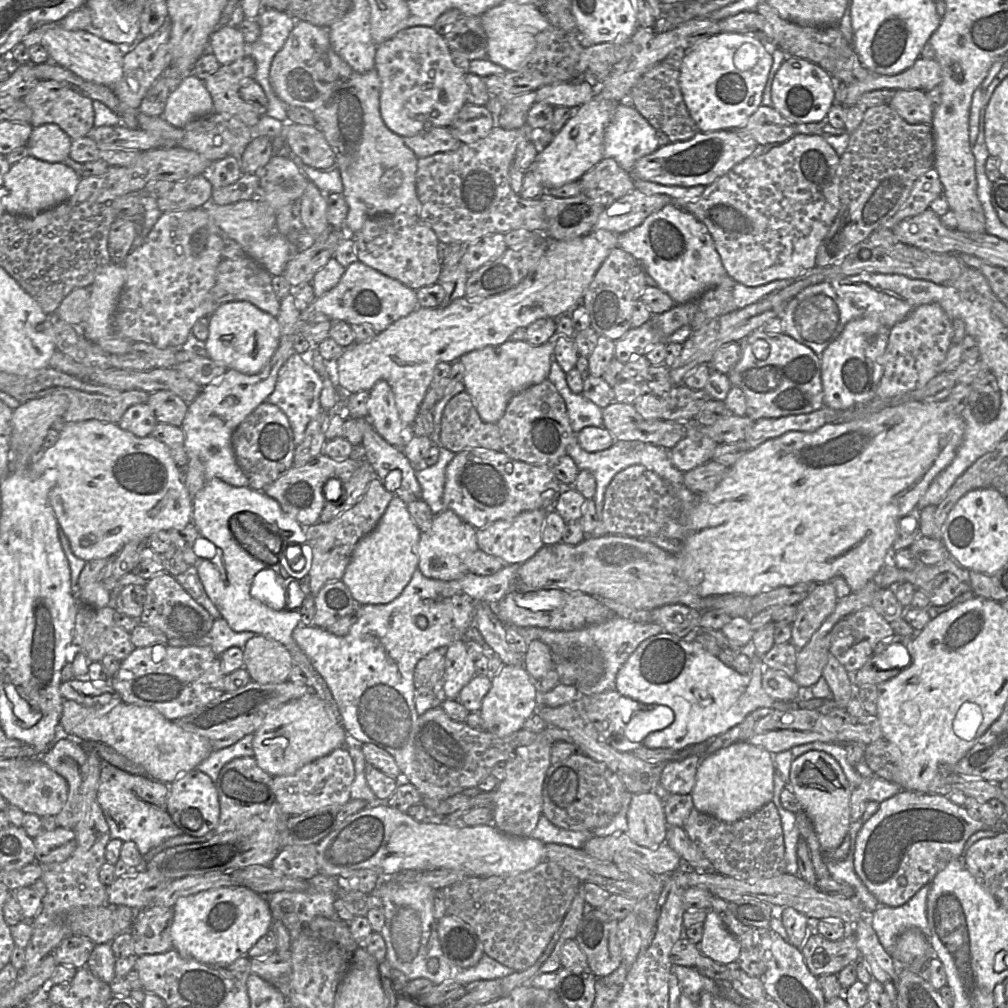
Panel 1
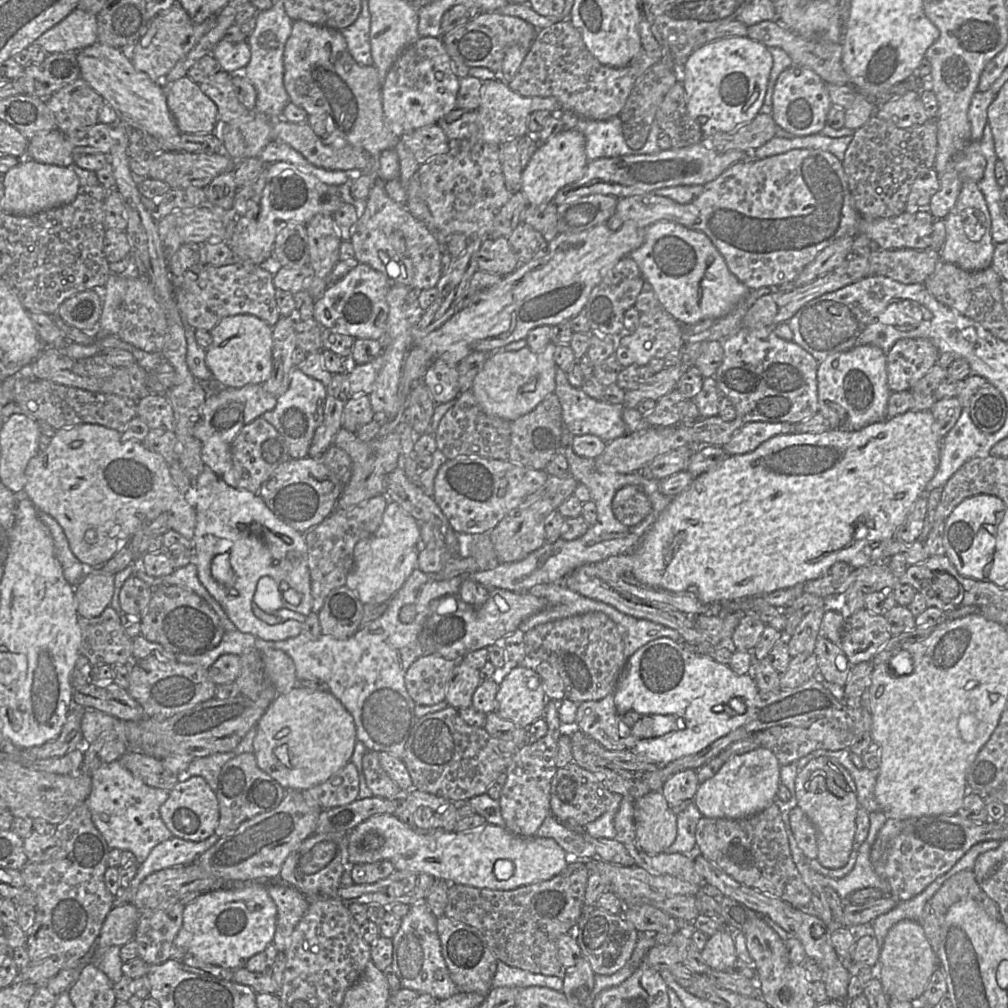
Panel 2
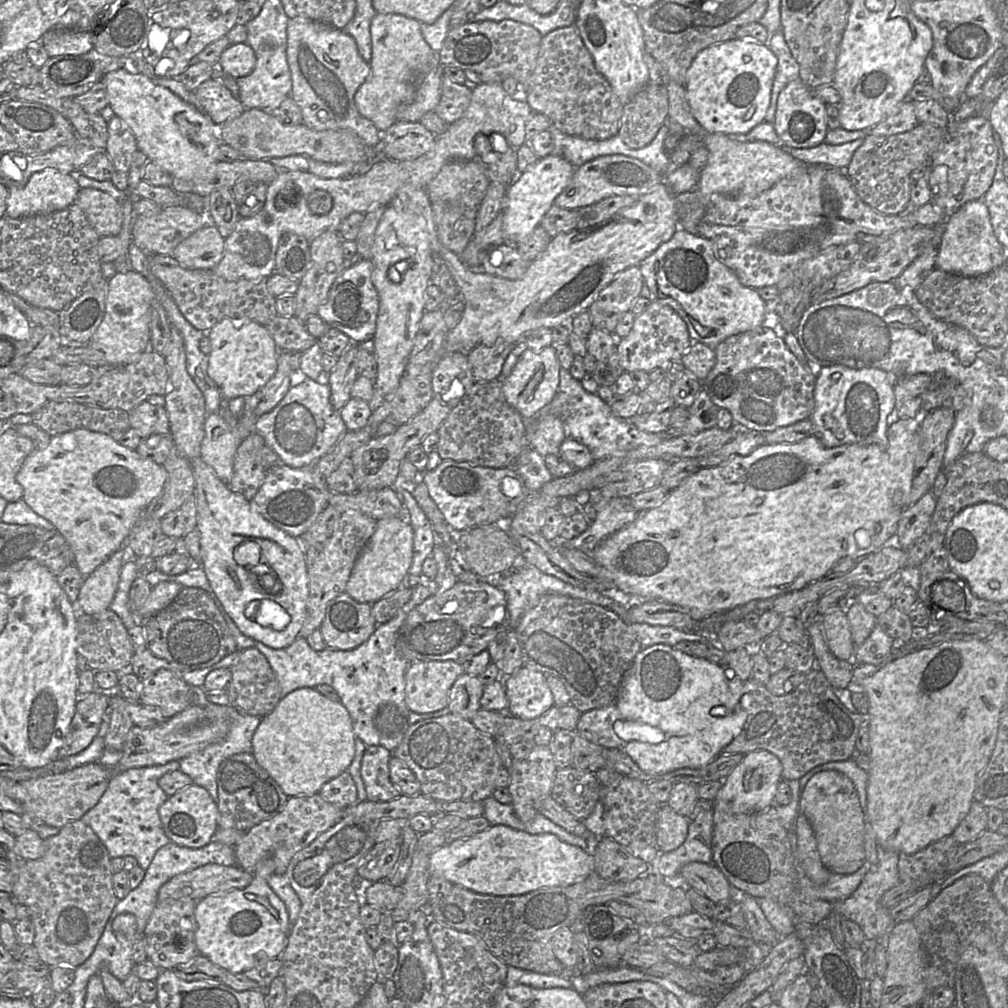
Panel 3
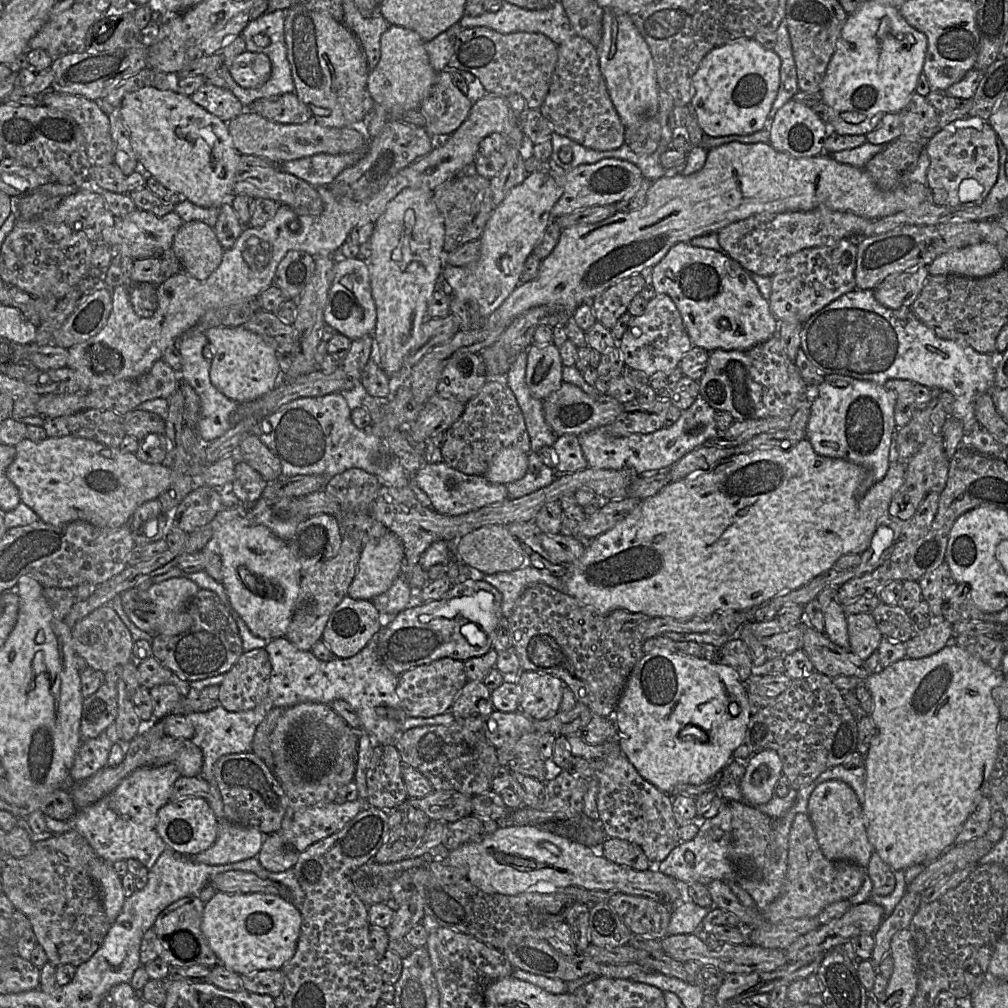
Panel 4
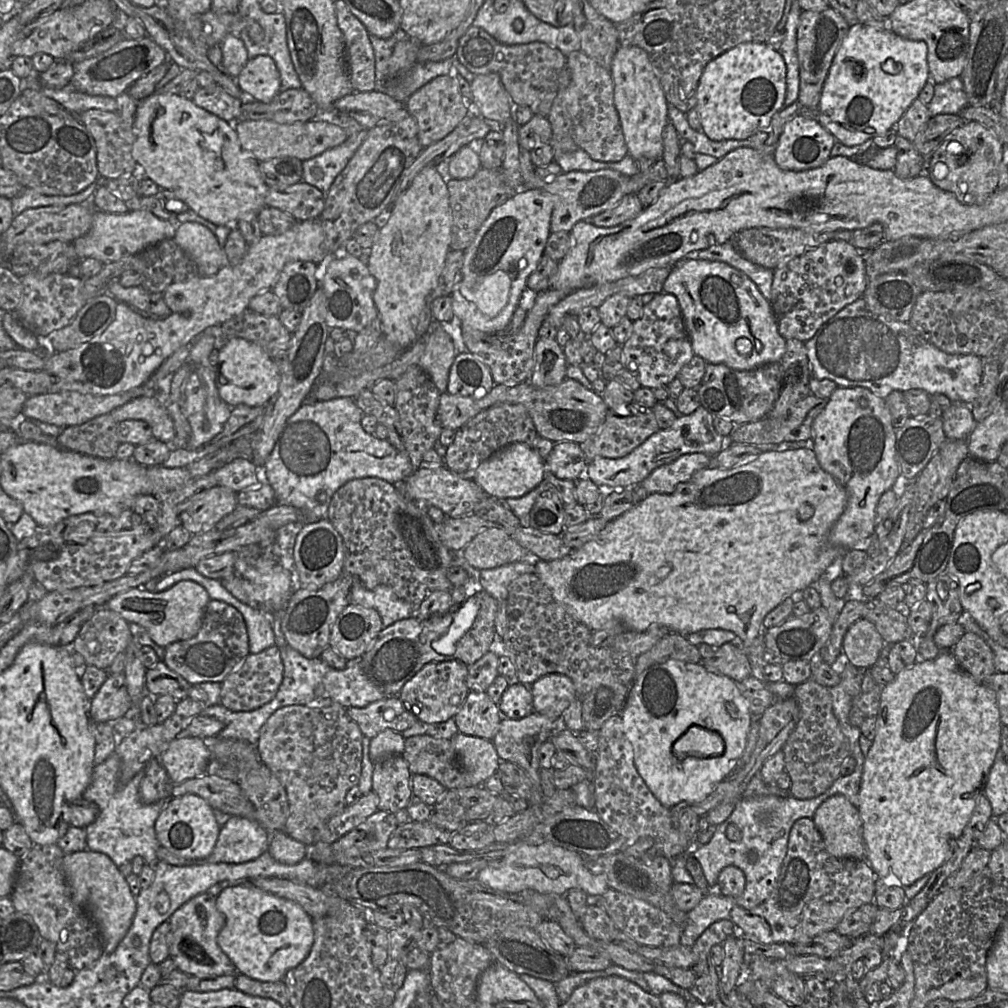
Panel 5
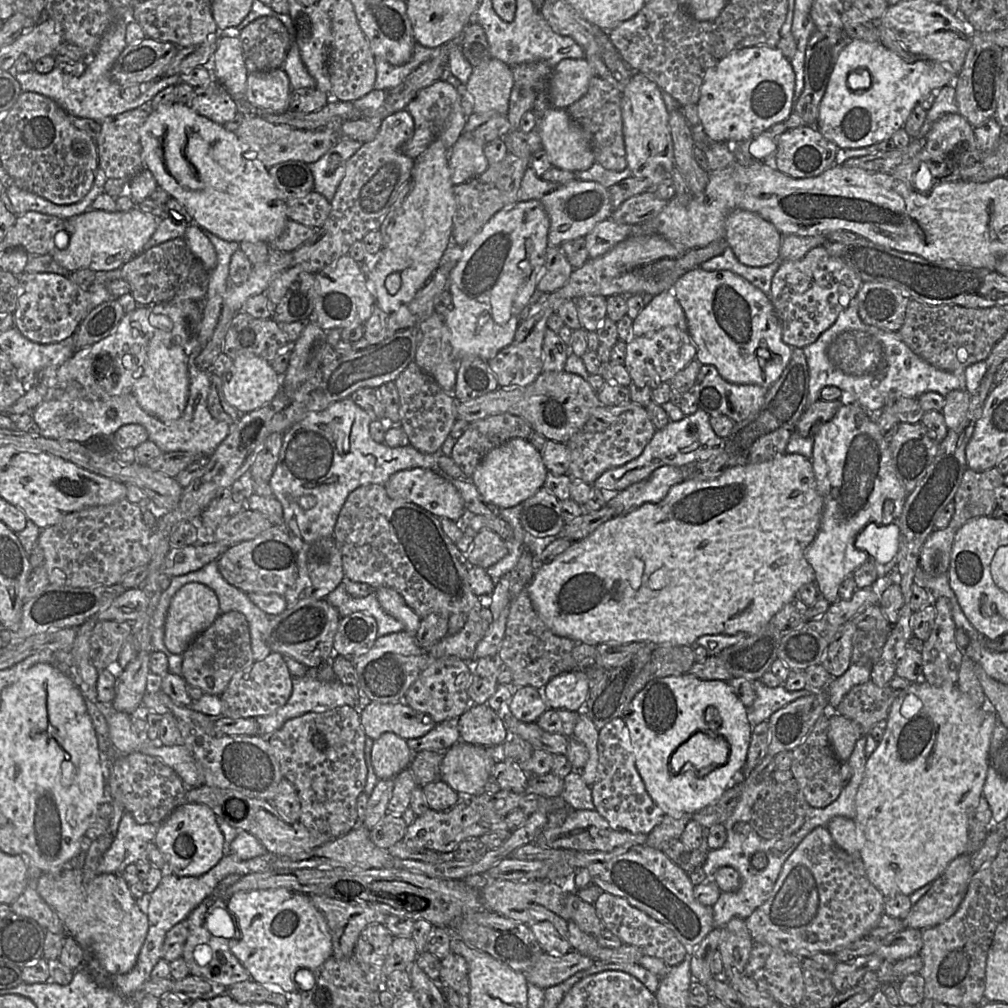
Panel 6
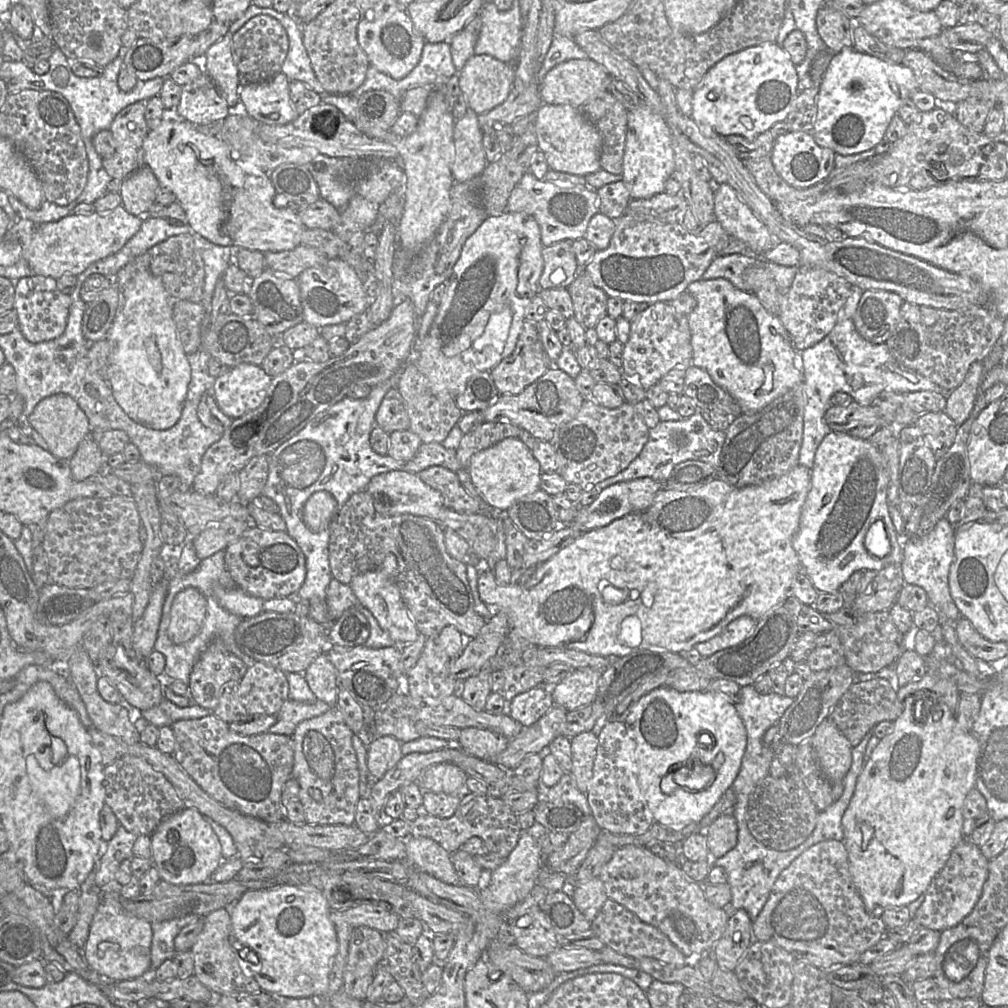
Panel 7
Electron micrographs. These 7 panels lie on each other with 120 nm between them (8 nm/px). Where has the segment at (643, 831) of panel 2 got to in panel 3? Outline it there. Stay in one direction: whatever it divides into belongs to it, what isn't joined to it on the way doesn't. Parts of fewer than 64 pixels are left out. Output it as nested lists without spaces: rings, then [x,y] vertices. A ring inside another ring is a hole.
[[[662,804],[656,820],[656,841],[661,852],[678,848],[686,839],[690,820]]]

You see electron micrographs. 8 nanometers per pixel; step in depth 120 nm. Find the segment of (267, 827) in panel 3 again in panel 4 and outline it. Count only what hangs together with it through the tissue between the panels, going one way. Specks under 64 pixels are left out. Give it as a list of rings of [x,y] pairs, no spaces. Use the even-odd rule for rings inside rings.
[[[359,798],[355,801],[345,802],[342,804],[337,804],[335,802],[320,803],[295,812],[292,817],[284,816],[281,822],[281,827],[277,833],[285,843],[300,853],[319,840],[340,831],[366,806],[366,801]]]

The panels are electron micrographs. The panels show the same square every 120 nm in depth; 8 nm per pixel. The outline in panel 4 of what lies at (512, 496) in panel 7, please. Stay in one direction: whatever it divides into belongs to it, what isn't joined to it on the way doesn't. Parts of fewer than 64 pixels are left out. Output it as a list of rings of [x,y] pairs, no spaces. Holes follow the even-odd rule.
[[[504,448],[492,459],[484,476],[492,483],[509,484],[524,477],[528,456],[515,448]]]

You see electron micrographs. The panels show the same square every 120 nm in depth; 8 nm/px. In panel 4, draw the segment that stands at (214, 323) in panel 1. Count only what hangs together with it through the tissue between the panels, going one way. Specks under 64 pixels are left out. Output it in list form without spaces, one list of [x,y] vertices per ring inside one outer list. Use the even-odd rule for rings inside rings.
[[[213,327],[205,330],[213,349],[210,381],[226,398],[245,403],[272,391],[281,381],[276,351],[263,338],[241,327]]]

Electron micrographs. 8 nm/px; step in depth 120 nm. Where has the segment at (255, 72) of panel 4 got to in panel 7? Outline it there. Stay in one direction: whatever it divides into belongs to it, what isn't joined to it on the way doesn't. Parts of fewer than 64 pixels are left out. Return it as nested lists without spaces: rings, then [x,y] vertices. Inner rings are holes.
[[[281,71],[267,81],[243,84],[240,100],[251,117],[266,125],[285,125],[298,116],[290,99],[289,80]]]

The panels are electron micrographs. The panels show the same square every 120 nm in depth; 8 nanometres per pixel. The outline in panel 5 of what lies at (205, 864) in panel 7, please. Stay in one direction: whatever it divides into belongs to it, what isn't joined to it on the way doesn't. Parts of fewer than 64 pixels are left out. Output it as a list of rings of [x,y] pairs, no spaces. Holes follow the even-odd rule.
[[[195,794],[171,797],[155,822],[155,832],[161,846],[176,856],[188,860],[203,860],[213,851],[219,837],[218,824],[213,808]]]

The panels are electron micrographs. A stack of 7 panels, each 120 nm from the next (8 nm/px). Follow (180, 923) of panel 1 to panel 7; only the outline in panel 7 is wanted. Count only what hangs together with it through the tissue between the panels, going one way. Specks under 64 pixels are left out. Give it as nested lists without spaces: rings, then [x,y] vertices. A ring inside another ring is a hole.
[[[273,886],[248,890],[226,907],[233,926],[233,952],[244,972],[256,979],[262,991],[288,998],[323,995],[338,951],[329,904],[312,886]]]

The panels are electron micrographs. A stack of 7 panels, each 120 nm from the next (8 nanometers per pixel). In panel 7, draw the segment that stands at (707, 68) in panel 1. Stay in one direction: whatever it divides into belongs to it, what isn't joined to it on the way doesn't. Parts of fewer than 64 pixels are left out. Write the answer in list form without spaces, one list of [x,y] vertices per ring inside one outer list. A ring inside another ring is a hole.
[[[775,42],[745,48],[722,58],[704,75],[692,94],[691,118],[707,134],[721,137],[740,135],[754,140],[771,129],[777,122],[785,121],[798,96],[798,76],[789,54]]]

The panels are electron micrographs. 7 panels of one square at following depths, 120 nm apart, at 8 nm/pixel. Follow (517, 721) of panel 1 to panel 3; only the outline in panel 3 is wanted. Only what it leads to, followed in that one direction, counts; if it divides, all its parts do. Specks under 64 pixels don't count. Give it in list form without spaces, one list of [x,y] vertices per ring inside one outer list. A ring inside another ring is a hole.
[[[522,666],[504,680],[508,698],[507,714],[522,719],[535,719],[554,706],[553,694],[541,672]]]

